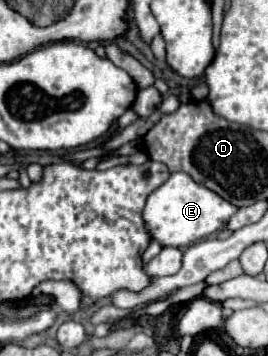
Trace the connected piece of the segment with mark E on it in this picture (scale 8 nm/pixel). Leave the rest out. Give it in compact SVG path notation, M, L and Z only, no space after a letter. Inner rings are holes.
M177 171L171 173L171 177L149 195L143 211L143 221L151 239L157 241L161 247L167 245L189 247L195 241L223 229L235 211L237 211L235 205L221 199L217 193L209 191L207 187L195 183L187 173Z

